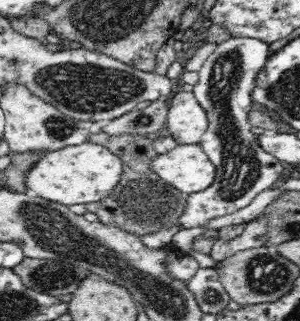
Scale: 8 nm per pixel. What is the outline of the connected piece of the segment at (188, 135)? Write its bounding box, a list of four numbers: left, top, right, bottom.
[164,91,209,144]

